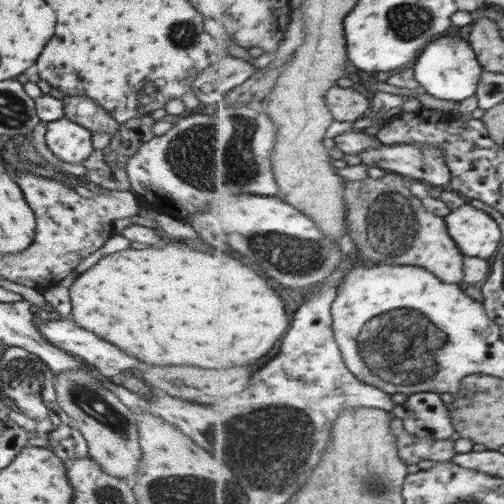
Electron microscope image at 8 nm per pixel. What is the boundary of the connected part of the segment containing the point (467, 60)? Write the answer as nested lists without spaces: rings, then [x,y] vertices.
[[[457,33],[431,42],[414,63],[414,69],[417,81],[430,95],[444,100],[455,100],[458,103],[478,94],[482,76],[486,72],[471,42],[464,40]]]

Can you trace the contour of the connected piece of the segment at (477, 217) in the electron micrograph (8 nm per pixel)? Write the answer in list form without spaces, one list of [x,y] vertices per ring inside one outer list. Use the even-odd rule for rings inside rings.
[[[468,203],[446,217],[449,231],[466,256],[492,258],[502,244],[503,228],[499,221]]]

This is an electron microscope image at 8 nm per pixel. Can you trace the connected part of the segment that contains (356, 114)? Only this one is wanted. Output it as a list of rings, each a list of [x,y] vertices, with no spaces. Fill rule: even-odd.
[[[358,86],[330,88],[326,92],[326,102],[334,114],[334,121],[352,122],[362,118],[372,107],[370,100],[366,98],[366,93]]]

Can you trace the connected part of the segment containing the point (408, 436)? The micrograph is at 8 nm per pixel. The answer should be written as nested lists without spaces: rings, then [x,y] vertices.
[[[395,416],[392,426],[399,436],[401,457],[407,460],[408,464],[418,464],[422,460],[433,460],[436,463],[448,462],[459,455],[456,442],[450,438],[446,440],[420,438],[407,430],[402,418]]]

